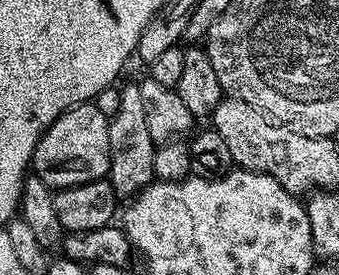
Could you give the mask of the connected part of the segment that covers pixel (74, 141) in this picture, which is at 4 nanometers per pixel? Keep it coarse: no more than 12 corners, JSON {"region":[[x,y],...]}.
{"region":[[77,105],[36,143],[33,176],[55,191],[110,171],[110,118]]}

